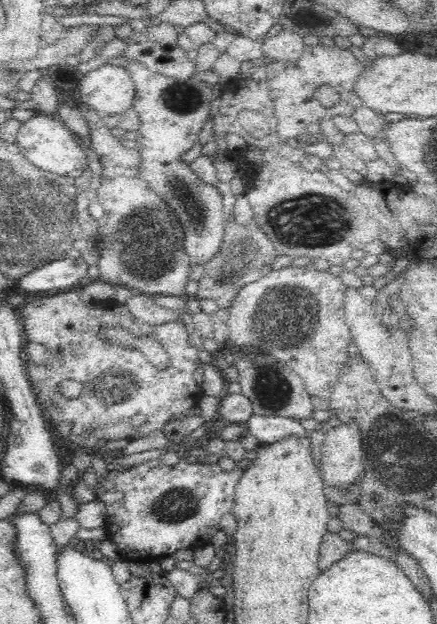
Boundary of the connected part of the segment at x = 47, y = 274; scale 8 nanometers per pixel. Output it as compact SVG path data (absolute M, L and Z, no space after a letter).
M66 257L51 260L43 267L28 272L21 279L18 279L21 289L28 293L55 291L55 289L72 289L80 284L79 279L87 276L89 264L83 258L70 259Z

